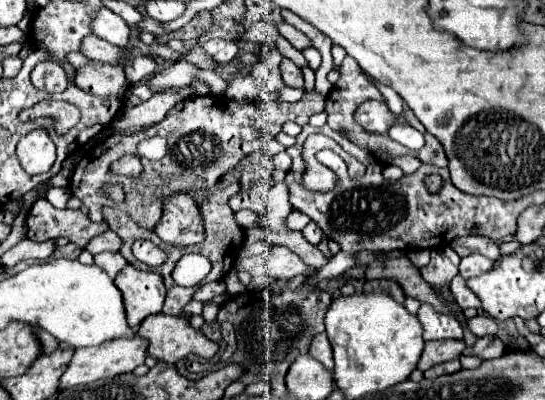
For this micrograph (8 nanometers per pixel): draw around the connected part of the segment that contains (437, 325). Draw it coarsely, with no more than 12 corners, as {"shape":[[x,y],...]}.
{"shape":[[422,304],[416,316],[424,340],[462,340],[462,326],[450,314]]}

